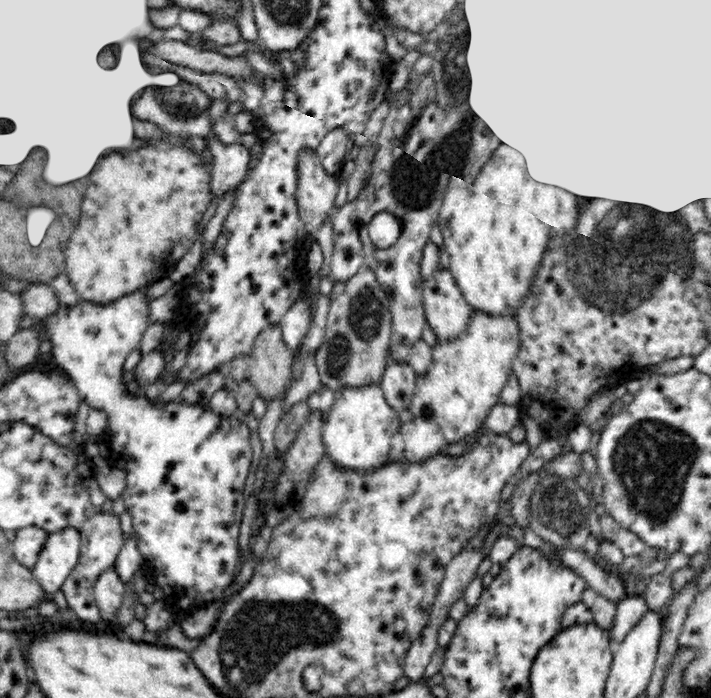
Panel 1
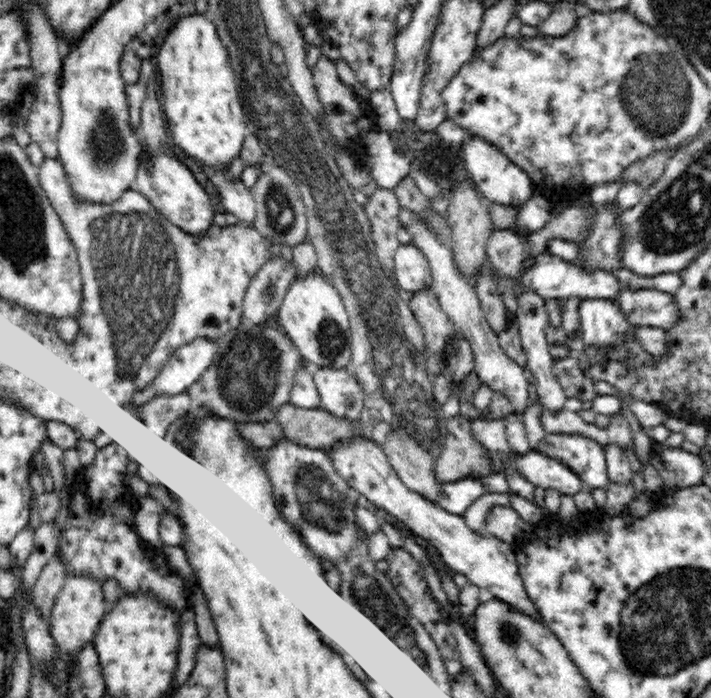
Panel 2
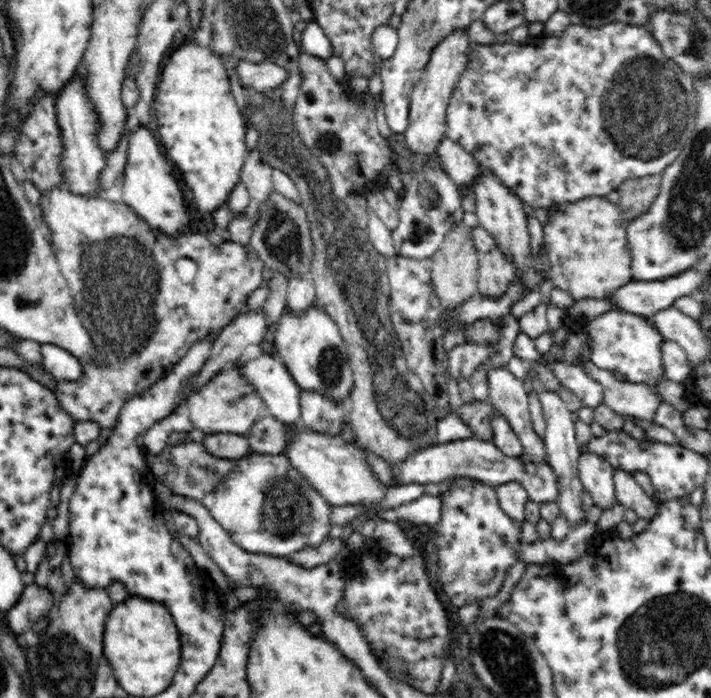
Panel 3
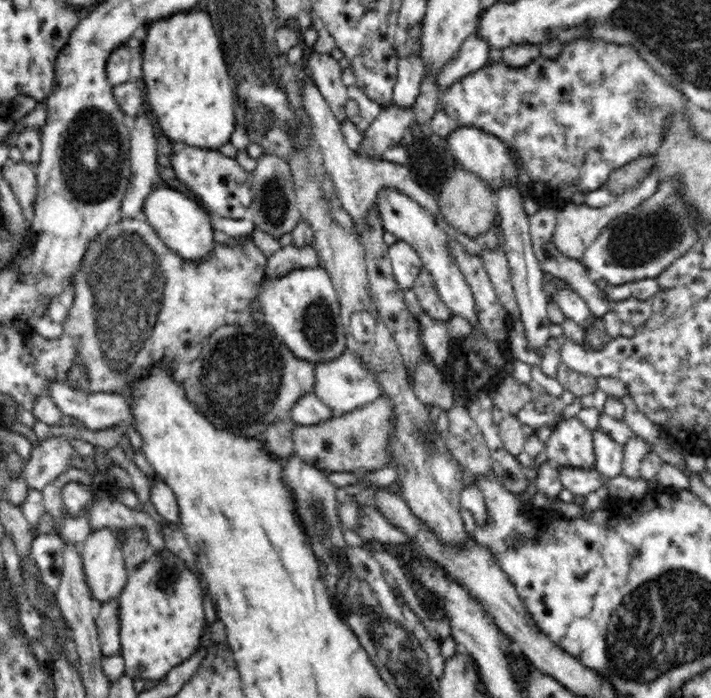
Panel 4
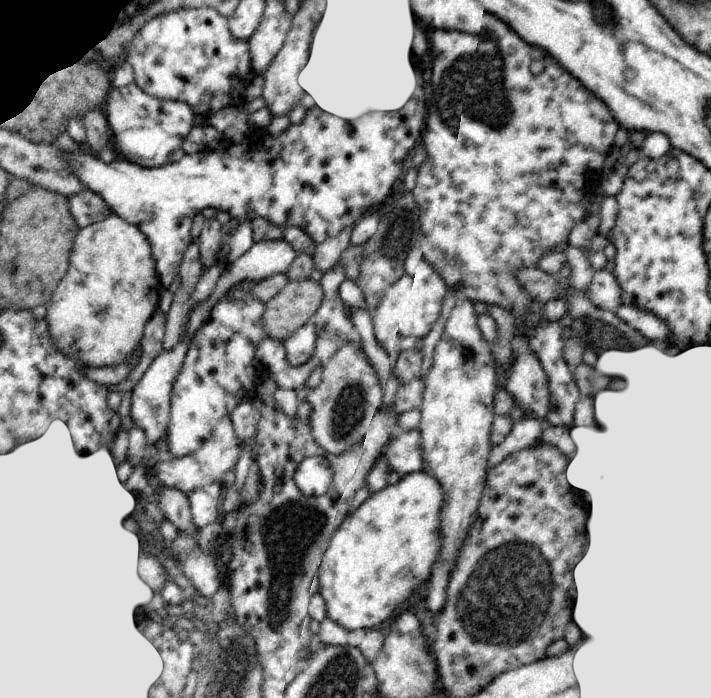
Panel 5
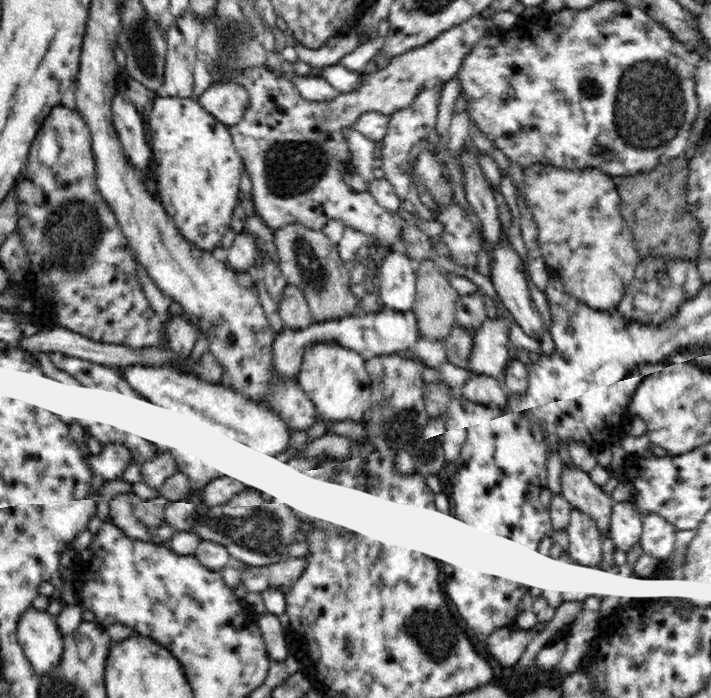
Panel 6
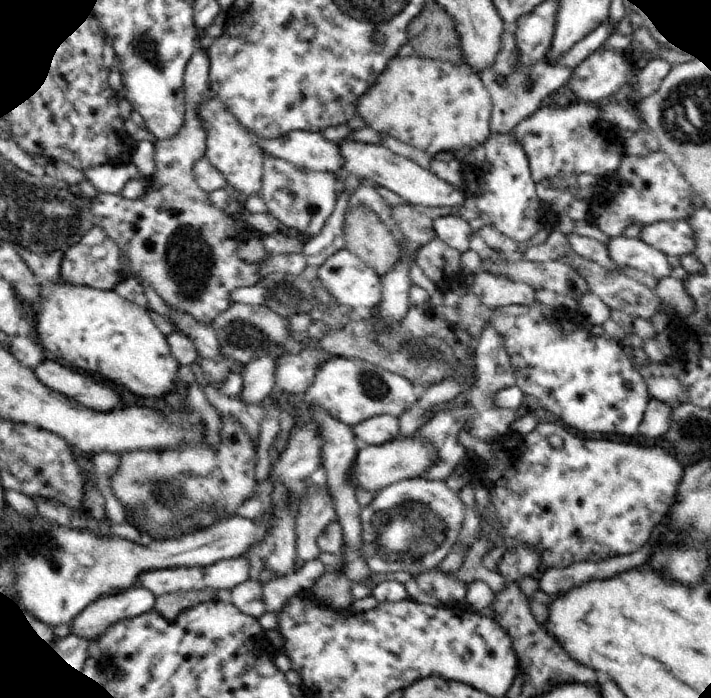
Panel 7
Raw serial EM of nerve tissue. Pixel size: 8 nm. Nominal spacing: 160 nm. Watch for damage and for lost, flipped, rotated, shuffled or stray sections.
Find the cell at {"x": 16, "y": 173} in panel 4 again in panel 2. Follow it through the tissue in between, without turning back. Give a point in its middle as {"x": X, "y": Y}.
{"x": 147, "y": 285}

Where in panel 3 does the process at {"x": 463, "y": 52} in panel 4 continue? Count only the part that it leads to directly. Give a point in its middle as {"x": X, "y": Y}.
{"x": 502, "y": 17}

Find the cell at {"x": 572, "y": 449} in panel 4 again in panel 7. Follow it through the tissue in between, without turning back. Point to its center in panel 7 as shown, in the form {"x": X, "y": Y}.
{"x": 636, "y": 252}

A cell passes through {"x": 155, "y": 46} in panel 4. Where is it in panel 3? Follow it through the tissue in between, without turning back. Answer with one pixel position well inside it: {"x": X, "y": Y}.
{"x": 203, "y": 131}

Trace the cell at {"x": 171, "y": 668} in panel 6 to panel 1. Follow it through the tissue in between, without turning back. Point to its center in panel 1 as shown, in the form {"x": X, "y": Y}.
{"x": 568, "y": 680}

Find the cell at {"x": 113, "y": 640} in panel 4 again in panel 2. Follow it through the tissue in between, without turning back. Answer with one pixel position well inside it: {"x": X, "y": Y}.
{"x": 89, "y": 669}

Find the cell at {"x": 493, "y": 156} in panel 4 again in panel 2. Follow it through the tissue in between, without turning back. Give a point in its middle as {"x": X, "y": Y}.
{"x": 500, "y": 182}

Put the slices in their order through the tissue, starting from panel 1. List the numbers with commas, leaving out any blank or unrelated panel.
1, 5, 6, 7, 3, 2, 4

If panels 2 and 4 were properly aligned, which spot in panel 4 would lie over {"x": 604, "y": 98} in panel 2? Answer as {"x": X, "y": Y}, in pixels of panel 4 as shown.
{"x": 594, "y": 110}

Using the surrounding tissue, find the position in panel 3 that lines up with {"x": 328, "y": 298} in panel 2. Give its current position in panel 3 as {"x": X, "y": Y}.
{"x": 322, "y": 305}

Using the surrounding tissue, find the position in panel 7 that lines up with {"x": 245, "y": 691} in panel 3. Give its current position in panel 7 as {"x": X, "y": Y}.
{"x": 543, "y": 656}

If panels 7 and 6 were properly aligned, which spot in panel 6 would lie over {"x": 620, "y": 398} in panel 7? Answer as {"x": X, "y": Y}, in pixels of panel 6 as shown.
{"x": 485, "y": 600}

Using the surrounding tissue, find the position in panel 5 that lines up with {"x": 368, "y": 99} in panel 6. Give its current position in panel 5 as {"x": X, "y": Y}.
{"x": 176, "y": 532}

